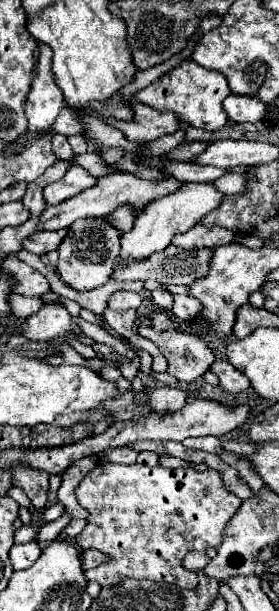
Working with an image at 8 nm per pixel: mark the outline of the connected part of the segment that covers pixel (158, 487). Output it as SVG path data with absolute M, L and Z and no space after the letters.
M99 462L79 484L77 500L83 508L91 512L87 528L75 538L81 550L97 548L103 554L109 554L109 562L87 570L85 576L101 584L101 588L117 586L121 578L135 578L135 580L153 580L153 582L167 582L175 584L183 590L193 590L197 586L197 574L187 572L183 568L183 556L191 550L205 552L209 546L219 546L219 536L223 532L223 524L231 520L231 516L239 510L241 500L227 492L221 476L215 470L197 472L193 468L163 468L155 466L149 468L145 464L113 464L113 462Z

